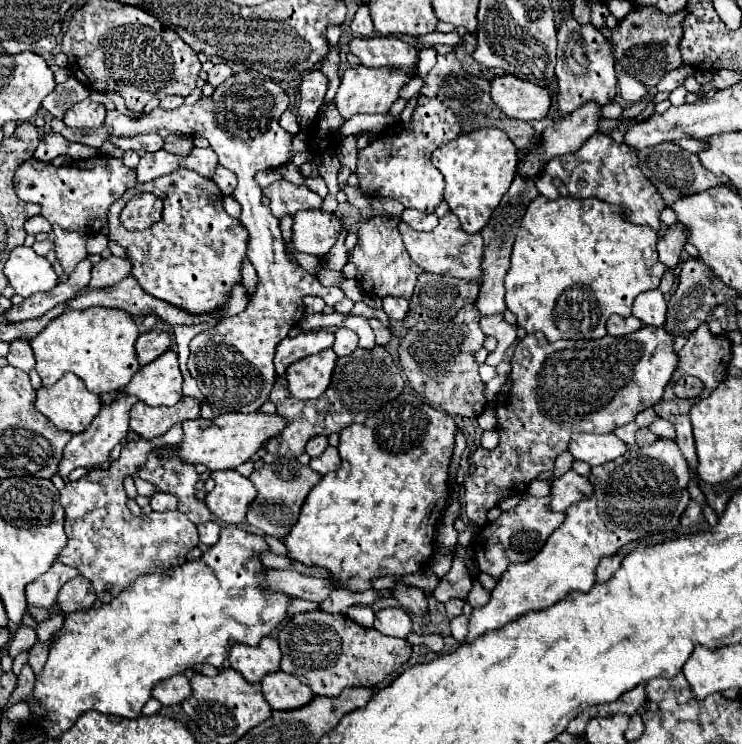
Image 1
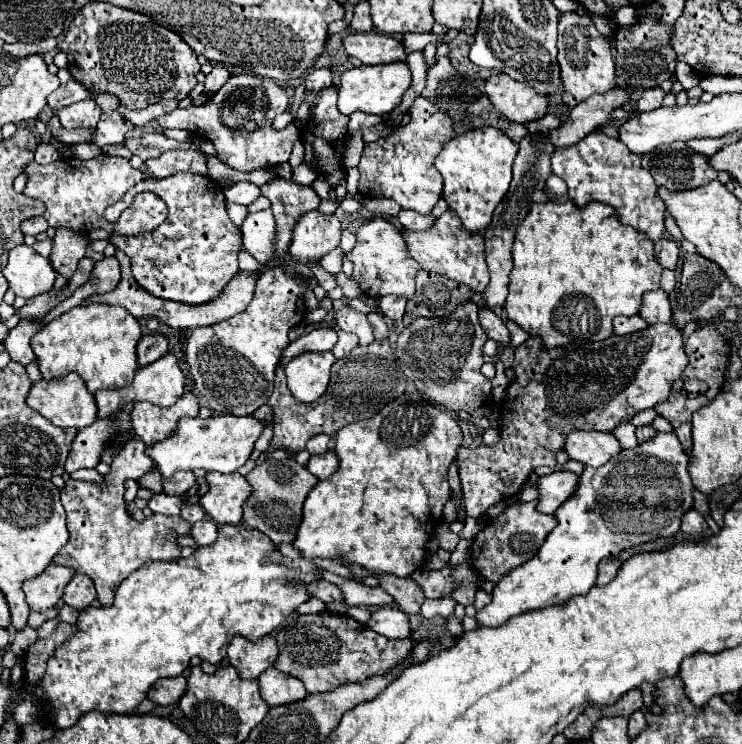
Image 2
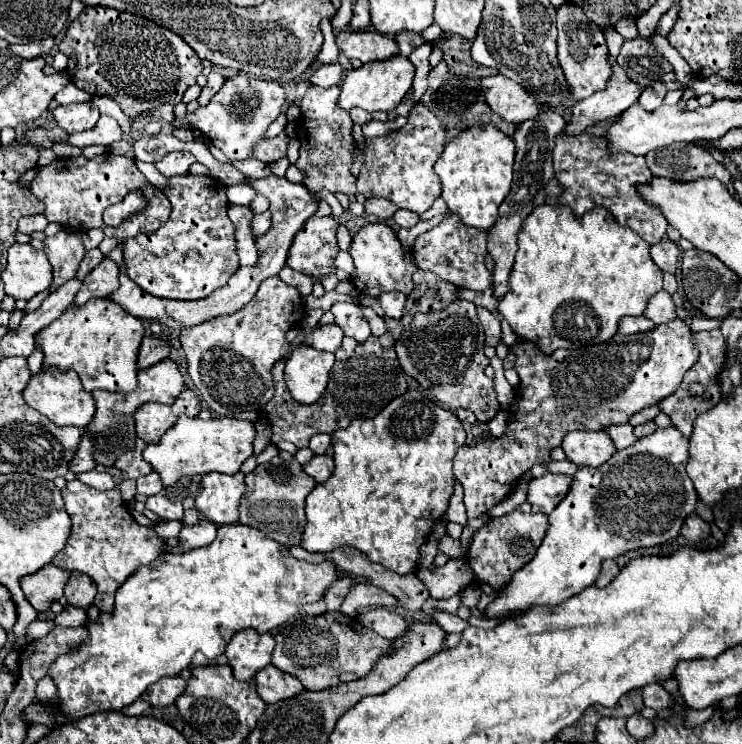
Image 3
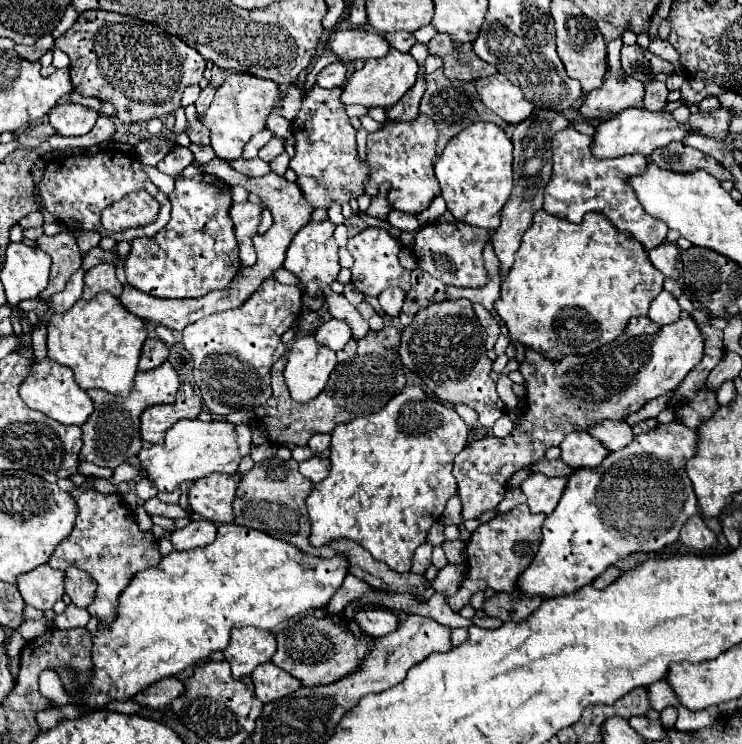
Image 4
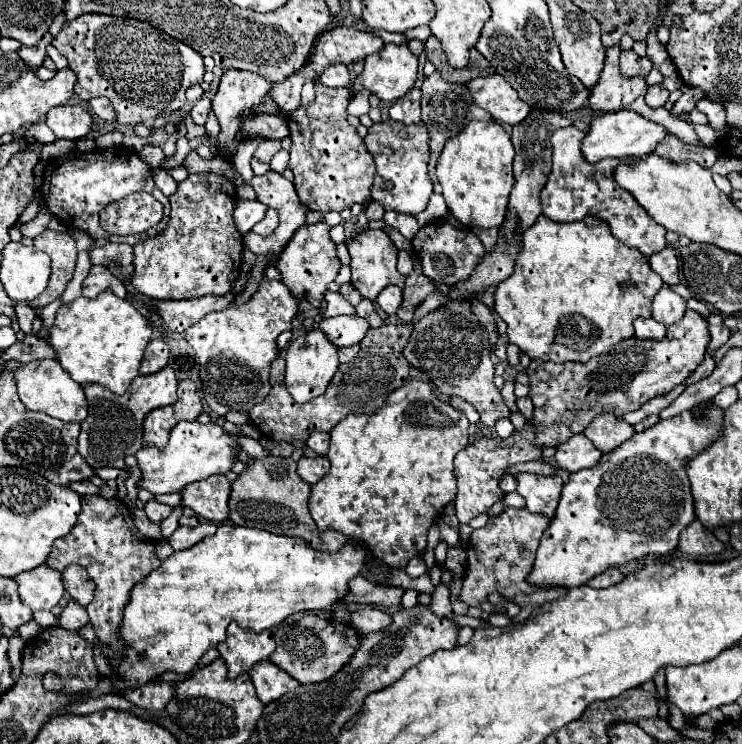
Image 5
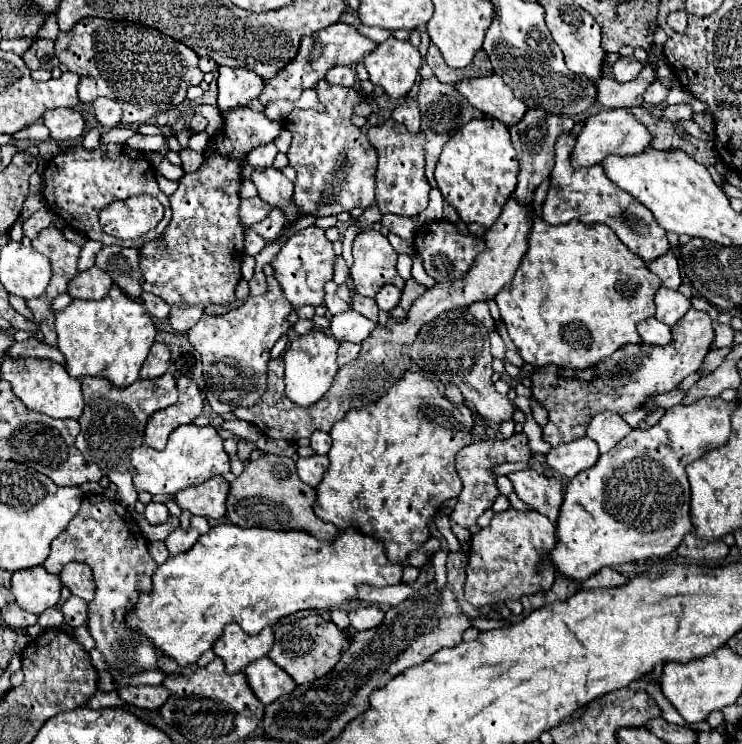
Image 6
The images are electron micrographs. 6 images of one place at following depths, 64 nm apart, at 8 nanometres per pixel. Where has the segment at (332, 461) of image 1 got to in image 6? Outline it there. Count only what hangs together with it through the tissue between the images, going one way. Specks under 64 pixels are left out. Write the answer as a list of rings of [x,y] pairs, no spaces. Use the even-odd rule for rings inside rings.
[[[312,454],[308,458],[298,458],[296,462],[298,466],[298,476],[302,482],[306,482],[308,486],[316,488],[328,468],[328,456],[318,456],[318,454]]]

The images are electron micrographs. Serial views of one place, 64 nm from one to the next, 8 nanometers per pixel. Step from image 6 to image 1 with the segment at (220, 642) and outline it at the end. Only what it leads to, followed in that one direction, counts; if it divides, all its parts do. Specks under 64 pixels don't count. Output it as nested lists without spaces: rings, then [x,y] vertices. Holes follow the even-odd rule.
[[[266,636],[264,640],[260,640],[260,644],[256,648],[252,646],[242,646],[242,644],[234,644],[230,648],[230,666],[234,670],[238,670],[248,682],[260,682],[262,676],[266,676],[268,672],[276,672],[280,666],[280,648],[278,642],[270,636]]]

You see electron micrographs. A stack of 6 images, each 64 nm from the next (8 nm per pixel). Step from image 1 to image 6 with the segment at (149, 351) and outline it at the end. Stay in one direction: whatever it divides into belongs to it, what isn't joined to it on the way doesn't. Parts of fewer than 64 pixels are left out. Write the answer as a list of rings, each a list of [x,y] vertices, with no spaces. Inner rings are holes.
[[[156,342],[140,370],[140,378],[150,380],[150,378],[158,378],[160,374],[168,372],[168,362],[170,362],[170,350],[166,344]]]

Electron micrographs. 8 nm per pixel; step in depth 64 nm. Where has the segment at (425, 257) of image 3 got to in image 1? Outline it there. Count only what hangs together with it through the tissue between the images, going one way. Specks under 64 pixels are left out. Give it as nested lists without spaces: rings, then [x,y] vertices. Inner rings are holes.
[[[452,212],[442,216],[438,226],[430,232],[416,232],[404,222],[398,224],[398,230],[402,234],[408,254],[412,254],[412,260],[424,272],[432,272],[432,274],[440,274],[440,276],[454,276],[454,278],[482,284],[482,268],[480,268],[480,260],[482,260],[482,252],[484,252],[482,236],[464,232],[460,226],[460,220]]]

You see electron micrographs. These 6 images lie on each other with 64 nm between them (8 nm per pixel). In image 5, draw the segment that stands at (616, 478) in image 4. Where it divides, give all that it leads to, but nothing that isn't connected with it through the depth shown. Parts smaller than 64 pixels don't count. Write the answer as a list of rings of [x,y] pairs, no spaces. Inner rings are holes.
[[[706,402],[674,418],[660,420],[650,430],[634,434],[630,440],[620,444],[620,448],[604,454],[596,466],[570,474],[568,482],[564,484],[556,516],[550,520],[550,526],[540,540],[540,548],[534,560],[534,568],[528,574],[528,582],[542,588],[574,588],[586,584],[590,578],[602,574],[610,566],[620,566],[648,554],[664,556],[676,550],[680,532],[688,528],[688,524],[692,524],[692,520],[696,518],[690,482],[684,466],[704,448],[712,446],[722,436],[722,432],[724,408],[720,408],[716,402]]]

